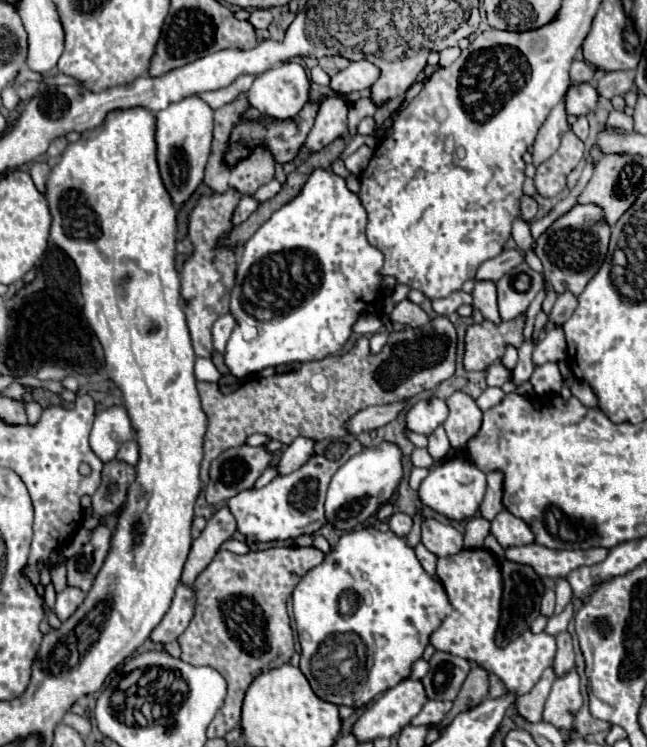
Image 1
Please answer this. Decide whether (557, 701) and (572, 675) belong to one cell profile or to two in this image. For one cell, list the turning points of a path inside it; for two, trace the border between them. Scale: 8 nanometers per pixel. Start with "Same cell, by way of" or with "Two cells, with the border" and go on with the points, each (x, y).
Same cell, by way of (570, 691)

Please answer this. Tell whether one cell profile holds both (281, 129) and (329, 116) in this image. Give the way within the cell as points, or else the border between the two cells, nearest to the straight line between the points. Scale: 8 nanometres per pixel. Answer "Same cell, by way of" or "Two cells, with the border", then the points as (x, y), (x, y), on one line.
Two cells, with the border (300, 157), (299, 153), (302, 151), (302, 148), (306, 145), (308, 134), (310, 133), (310, 130), (313, 128), (315, 119), (319, 114), (321, 104)

